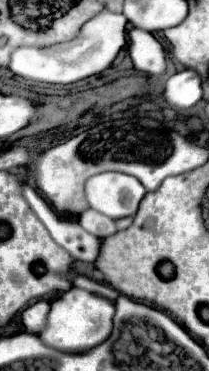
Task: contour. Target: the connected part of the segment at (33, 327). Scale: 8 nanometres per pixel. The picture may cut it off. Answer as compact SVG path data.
M40 299L34 305L30 305L28 309L24 309L22 319L24 319L26 331L28 333L40 333L42 327L44 327L44 323L46 323L48 311L50 311L50 303L46 299Z

